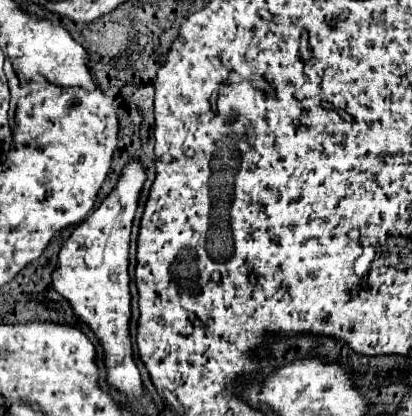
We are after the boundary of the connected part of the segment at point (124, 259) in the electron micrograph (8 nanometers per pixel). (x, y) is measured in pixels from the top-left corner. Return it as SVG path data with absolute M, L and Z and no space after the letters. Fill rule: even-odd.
M131 159L123 167L119 181L111 189L111 193L85 221L81 221L75 227L67 243L61 247L57 269L53 271L53 289L71 303L75 315L93 329L93 333L97 335L99 343L105 349L109 385L113 385L115 389L119 389L129 397L139 397L143 393L129 337L131 295L127 267L129 267L131 225L145 179L147 175L139 159Z

